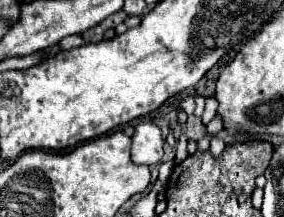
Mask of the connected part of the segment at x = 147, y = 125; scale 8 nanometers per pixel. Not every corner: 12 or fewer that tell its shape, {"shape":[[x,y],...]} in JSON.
{"shape":[[153,121],[135,127],[131,159],[155,165],[163,157],[161,129]]}

